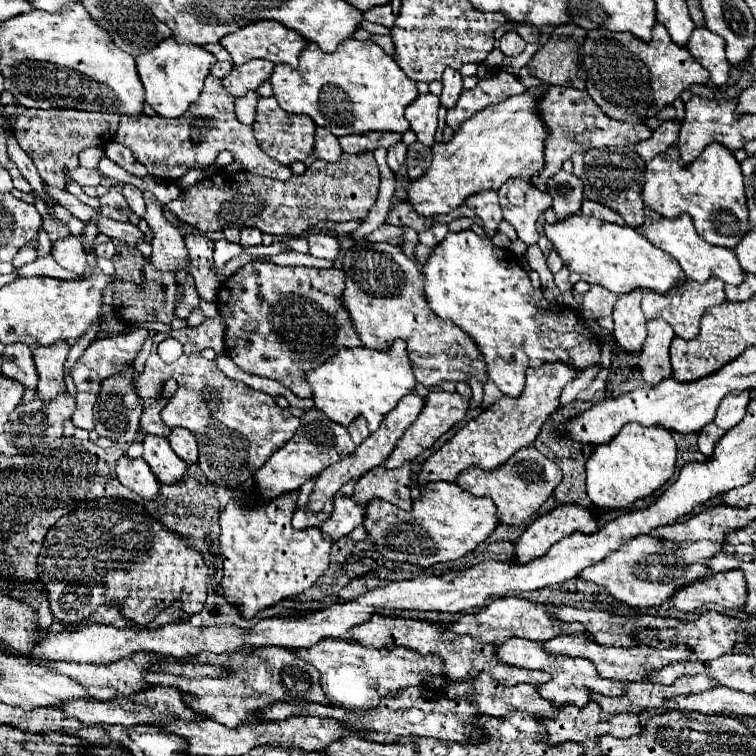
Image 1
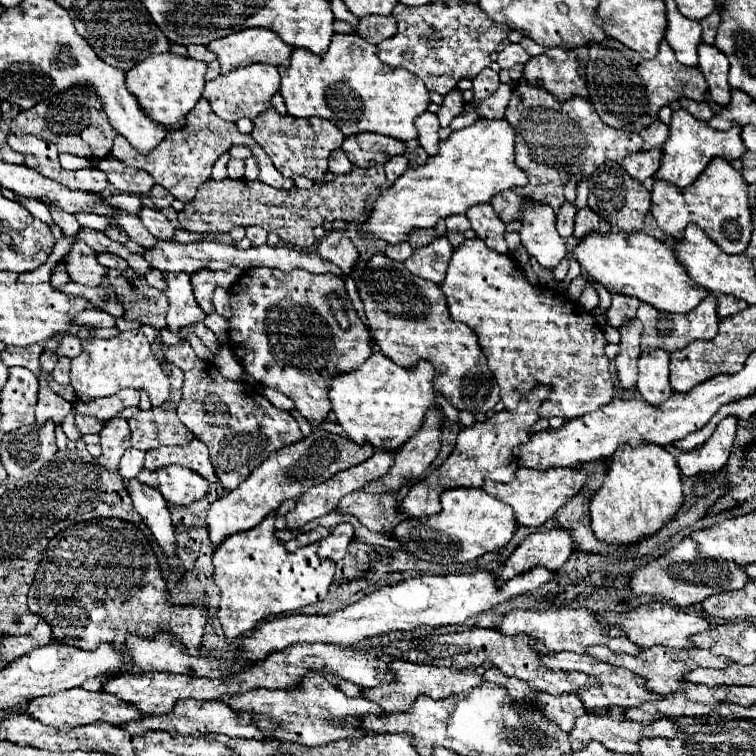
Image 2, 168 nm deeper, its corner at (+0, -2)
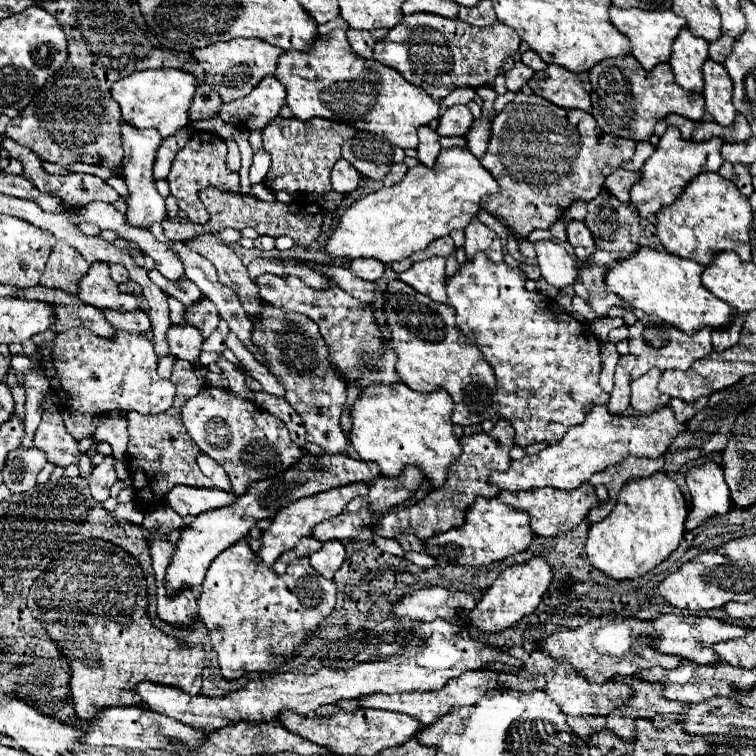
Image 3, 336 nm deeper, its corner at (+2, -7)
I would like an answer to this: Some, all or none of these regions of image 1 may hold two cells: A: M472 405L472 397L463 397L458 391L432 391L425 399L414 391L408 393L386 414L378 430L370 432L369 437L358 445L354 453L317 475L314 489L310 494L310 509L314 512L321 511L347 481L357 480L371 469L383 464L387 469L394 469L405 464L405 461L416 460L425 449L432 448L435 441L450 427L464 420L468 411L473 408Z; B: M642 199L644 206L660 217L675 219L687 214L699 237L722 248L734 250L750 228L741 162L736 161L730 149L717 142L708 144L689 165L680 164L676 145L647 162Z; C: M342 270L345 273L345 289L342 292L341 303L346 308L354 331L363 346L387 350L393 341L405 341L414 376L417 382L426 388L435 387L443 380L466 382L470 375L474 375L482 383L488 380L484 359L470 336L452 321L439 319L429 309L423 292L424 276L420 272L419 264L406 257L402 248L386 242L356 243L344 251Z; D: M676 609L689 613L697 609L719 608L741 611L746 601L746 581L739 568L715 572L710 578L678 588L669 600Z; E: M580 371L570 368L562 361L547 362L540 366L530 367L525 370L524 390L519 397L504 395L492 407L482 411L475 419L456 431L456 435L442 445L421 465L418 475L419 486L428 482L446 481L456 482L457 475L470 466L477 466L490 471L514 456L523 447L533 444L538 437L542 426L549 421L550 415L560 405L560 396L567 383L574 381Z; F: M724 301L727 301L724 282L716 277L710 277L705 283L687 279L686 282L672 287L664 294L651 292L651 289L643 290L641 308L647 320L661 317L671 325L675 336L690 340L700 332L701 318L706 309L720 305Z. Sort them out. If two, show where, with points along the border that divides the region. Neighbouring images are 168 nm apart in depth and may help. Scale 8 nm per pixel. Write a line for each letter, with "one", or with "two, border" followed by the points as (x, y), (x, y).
A: two, border (425, 399), (417, 416), (396, 441), (395, 447), (384, 463)
B: one
C: one
D: one
E: one
F: one

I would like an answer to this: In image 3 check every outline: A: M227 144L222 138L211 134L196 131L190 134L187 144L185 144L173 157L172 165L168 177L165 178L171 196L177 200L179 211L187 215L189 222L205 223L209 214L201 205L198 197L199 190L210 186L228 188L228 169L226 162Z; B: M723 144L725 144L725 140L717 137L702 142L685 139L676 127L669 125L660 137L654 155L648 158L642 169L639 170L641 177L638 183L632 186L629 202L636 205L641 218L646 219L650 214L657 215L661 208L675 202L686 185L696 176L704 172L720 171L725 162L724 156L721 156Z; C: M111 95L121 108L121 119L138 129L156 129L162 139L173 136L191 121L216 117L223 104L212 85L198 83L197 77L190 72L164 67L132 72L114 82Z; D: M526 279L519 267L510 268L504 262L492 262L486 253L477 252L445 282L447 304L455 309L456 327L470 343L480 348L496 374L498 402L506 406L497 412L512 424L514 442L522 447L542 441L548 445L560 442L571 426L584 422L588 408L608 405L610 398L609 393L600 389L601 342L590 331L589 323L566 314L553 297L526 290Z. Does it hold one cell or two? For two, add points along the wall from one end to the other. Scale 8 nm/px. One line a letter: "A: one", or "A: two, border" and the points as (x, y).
A: one
B: one
C: two, border (198, 83), (191, 101), (191, 120)
D: one

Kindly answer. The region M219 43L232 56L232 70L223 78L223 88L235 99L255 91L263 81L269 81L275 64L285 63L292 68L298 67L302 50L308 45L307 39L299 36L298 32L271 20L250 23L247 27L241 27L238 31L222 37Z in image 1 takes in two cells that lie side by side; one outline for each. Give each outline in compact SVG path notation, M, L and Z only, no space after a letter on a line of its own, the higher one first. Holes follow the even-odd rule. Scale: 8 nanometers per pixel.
M260 20L241 27L238 31L220 39L220 45L232 56L233 65L242 65L254 59L266 59L274 64L285 63L292 68L298 67L302 50L308 45L307 39L299 36L298 32L286 28L278 21Z
M266 59L250 60L242 65L233 65L231 73L223 78L223 88L231 98L255 91L263 81L269 81L275 64Z

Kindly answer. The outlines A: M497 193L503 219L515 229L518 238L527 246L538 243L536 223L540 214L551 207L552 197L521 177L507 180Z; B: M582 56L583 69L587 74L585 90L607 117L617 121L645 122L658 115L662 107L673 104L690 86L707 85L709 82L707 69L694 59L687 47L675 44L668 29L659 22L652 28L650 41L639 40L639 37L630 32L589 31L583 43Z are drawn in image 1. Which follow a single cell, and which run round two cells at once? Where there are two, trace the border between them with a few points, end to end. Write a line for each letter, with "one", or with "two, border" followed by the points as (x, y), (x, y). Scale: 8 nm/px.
A: one
B: one

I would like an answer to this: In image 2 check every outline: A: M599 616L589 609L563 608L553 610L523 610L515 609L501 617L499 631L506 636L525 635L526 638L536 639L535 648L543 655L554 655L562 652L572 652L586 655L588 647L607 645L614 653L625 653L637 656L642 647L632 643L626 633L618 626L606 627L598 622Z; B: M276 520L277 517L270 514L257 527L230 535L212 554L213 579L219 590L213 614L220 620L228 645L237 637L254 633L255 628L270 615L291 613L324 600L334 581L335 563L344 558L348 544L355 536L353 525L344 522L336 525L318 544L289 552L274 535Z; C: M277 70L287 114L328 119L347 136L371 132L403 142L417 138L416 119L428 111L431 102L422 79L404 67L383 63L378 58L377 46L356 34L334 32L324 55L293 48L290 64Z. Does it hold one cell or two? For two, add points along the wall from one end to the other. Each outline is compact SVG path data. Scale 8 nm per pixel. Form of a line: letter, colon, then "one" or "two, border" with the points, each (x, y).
A: one
B: two, border (318, 544), (316, 553), (321, 558), (326, 558), (334, 563)
C: one

